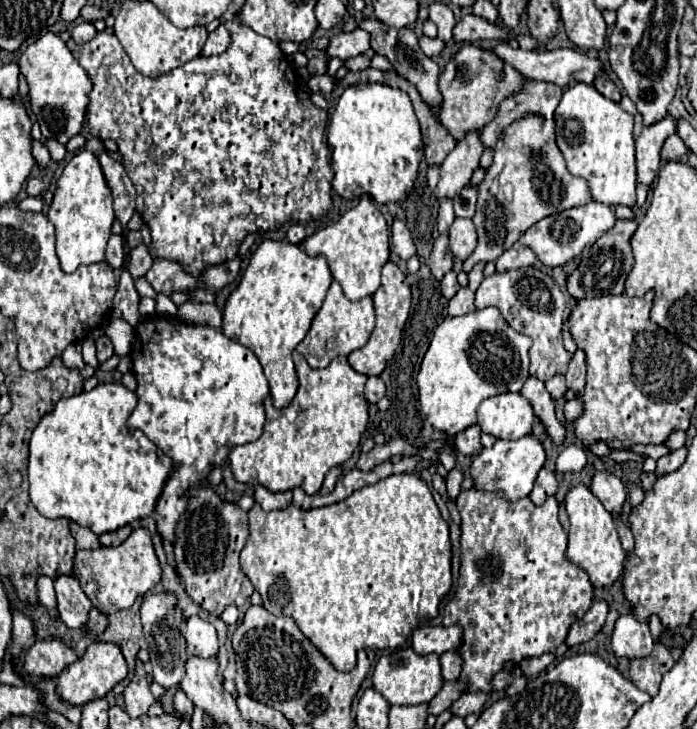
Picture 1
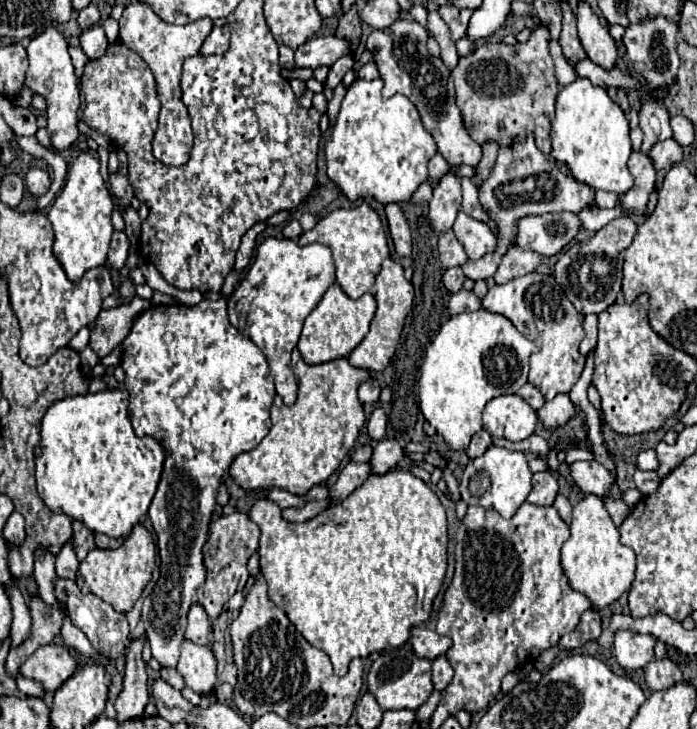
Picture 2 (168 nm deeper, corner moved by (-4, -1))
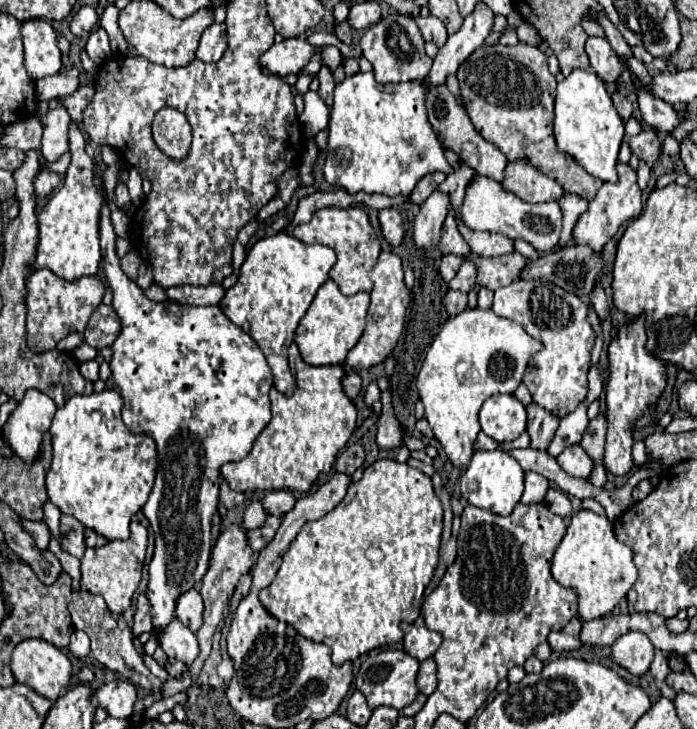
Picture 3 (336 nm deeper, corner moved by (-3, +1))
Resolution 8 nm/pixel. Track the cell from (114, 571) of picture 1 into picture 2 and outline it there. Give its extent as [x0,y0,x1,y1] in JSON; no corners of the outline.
[77,525,155,613]

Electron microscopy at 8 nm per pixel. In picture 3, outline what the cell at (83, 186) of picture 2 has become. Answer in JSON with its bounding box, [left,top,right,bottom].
[36,123,104,281]

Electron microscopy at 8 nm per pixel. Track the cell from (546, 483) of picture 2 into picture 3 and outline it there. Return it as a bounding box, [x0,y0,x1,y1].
[520,473,550,505]

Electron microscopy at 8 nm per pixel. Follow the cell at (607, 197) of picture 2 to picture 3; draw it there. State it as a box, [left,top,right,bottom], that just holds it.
[458,43,602,201]

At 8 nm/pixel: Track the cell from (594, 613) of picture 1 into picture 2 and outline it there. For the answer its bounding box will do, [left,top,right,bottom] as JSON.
[559,609,601,649]

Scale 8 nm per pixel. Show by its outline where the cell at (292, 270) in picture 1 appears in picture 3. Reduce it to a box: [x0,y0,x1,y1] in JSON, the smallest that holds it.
[220,233,336,395]

